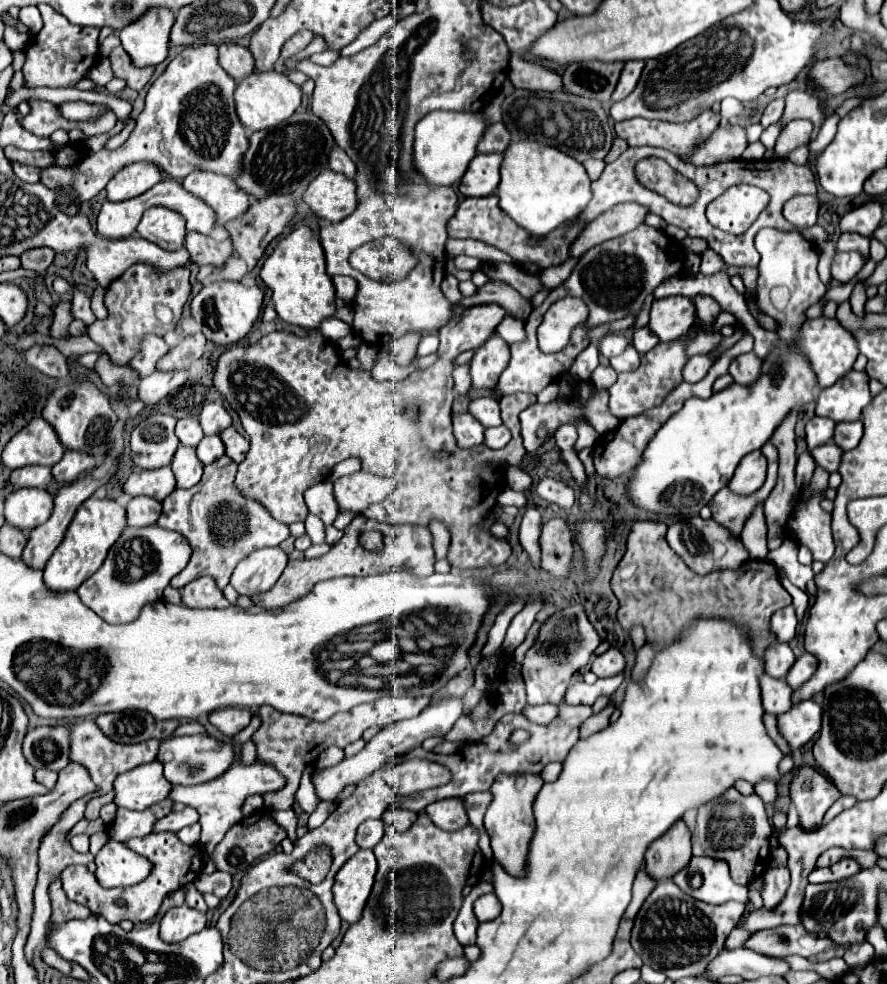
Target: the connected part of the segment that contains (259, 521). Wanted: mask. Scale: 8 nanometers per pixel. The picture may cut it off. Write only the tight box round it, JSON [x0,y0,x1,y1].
[159,456,289,590]

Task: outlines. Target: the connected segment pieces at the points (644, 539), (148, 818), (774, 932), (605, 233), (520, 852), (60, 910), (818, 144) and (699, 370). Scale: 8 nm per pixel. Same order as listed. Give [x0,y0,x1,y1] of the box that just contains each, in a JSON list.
[[611,522,791,680],[107,798,173,842],[743,924,831,958],[569,202,647,258],[483,772,543,876],[49,880,91,922],[809,114,841,152],[683,356,713,383]]

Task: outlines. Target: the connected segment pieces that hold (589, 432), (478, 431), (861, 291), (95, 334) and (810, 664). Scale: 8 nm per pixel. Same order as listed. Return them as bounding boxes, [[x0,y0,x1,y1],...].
[[575,420,599,452],[453,412,485,448],[851,284,867,316],[87,264,189,364],[787,654,817,690]]

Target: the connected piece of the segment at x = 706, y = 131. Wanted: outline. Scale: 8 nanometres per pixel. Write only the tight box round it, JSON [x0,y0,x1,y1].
[615,110,719,158]

